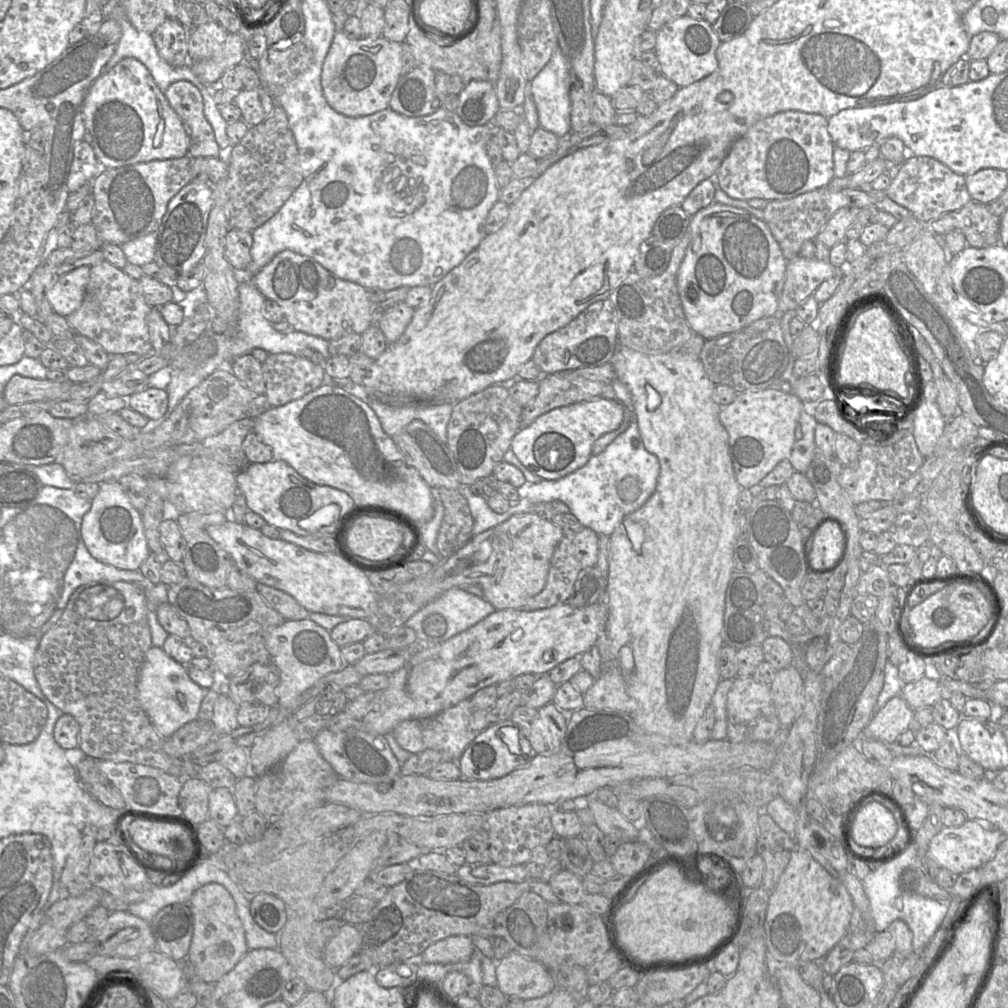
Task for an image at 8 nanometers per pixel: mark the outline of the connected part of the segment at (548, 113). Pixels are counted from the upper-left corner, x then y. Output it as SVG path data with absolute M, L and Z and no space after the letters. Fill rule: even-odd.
M559 46L542 70L529 82L540 127L563 138L570 131L570 70Z

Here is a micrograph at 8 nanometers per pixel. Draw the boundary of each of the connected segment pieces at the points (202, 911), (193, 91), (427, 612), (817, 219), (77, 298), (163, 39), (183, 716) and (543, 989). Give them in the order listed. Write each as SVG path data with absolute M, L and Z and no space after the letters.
M208 883L197 889L188 906L193 917L193 936L186 962L206 983L216 983L230 972L248 952L243 925L236 913L236 904L227 889L217 883Z
M187 80L172 83L164 96L179 116L189 137L188 156L191 158L224 158L214 131L205 117L203 98L199 89Z
M453 587L422 607L405 622L405 626L416 632L418 641L429 641L429 636L423 630L423 622L428 616L439 614L446 624L446 632L441 636L441 642L444 642L474 626L494 611L496 608L485 598Z
M826 187L805 192L791 199L769 201L763 209L763 220L779 243L786 260L800 255L805 241L815 239L833 214L844 207L863 209L873 205L868 193L860 189L829 191Z
M80 266L59 277L47 293L54 313L66 318L80 308L89 277L90 267L87 266Z
M166 18L152 33L159 55L173 67L189 63L187 30L177 19Z
M151 646L138 679L138 699L150 722L163 738L171 737L186 723L198 718L205 691L188 675L187 667L168 656L163 648Z
M511 950L496 963L497 988L505 996L516 996L523 1000L542 997L556 988L552 973L536 959L531 959Z

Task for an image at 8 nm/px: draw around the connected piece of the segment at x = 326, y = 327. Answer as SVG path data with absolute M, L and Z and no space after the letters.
M291 250L276 254L253 278L252 283L267 299L275 301L296 331L328 341L350 333L362 335L371 325L373 304L363 286L338 278L312 257Z

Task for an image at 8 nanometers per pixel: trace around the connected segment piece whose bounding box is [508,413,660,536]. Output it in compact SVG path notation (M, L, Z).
M631 413L629 427L598 455L592 455L578 470L558 479L541 480L517 488L519 499L508 509L509 516L533 513L538 502L564 502L580 523L597 534L610 536L621 520L638 510L654 493L660 471L658 458L648 452L641 440L637 421Z

